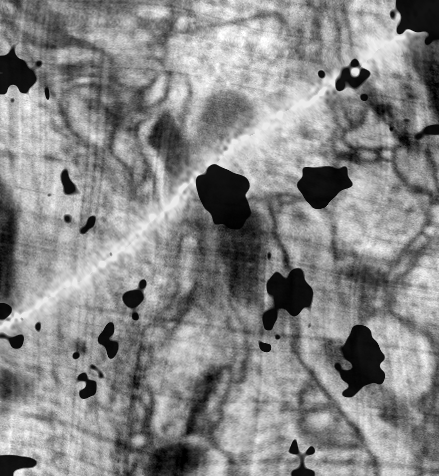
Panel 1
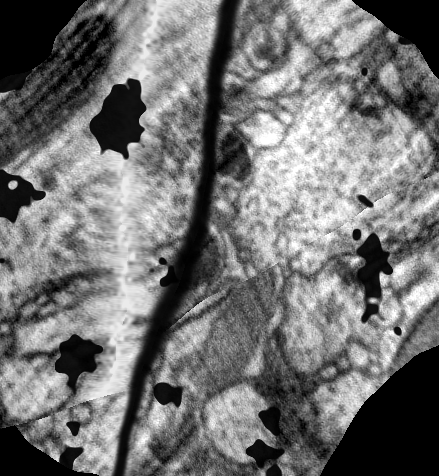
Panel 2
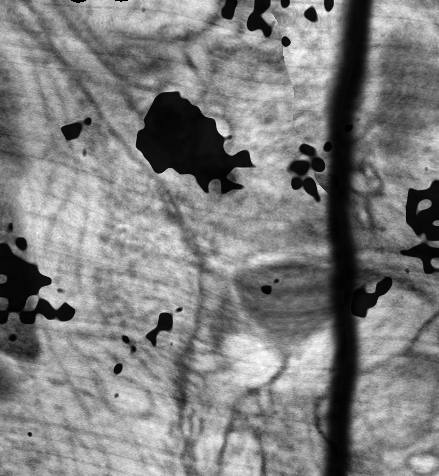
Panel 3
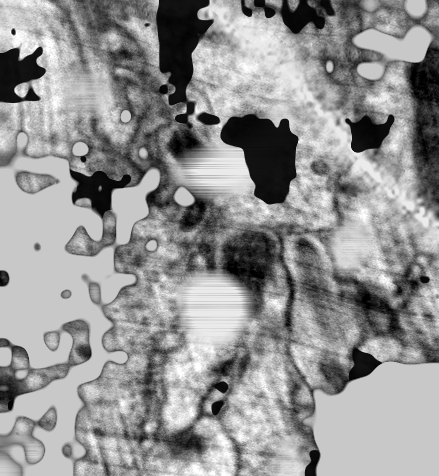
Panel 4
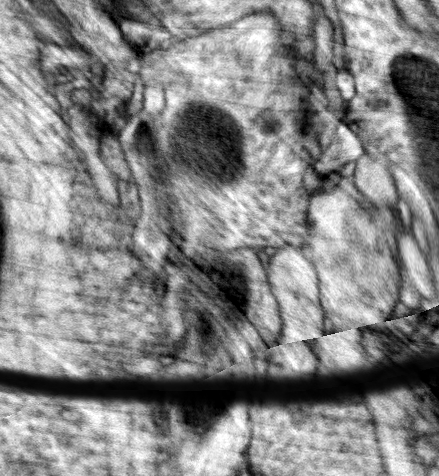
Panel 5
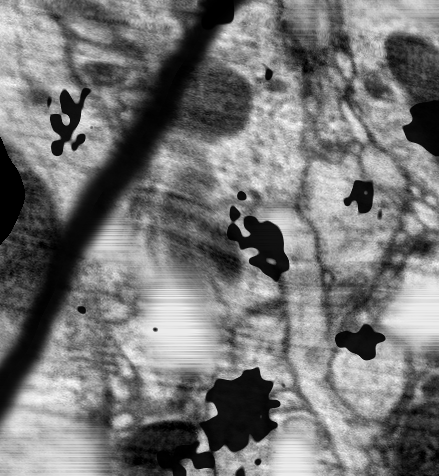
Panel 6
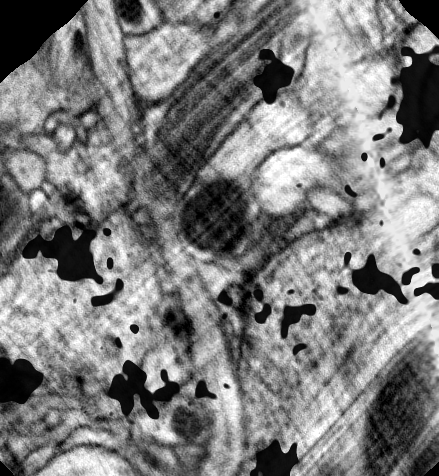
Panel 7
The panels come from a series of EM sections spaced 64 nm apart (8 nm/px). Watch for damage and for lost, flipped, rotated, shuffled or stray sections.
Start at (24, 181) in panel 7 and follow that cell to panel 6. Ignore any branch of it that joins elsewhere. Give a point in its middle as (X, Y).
(380, 168)

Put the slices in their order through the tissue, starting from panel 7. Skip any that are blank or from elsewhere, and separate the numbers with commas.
7, 3, 2, 4, 1, 5, 6

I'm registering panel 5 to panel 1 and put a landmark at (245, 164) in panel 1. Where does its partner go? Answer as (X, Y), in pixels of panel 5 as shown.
(226, 214)

